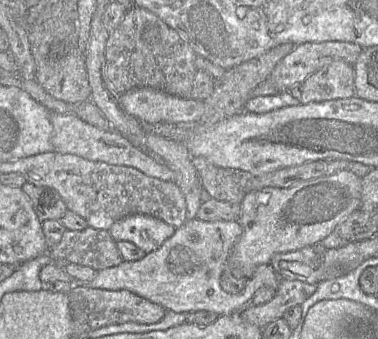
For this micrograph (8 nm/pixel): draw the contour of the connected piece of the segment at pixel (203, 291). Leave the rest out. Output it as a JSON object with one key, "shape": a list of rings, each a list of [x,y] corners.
{"shape":[[[198,218],[188,219],[157,250],[146,254],[141,260],[123,261],[117,266],[99,270],[89,282],[75,281],[63,267],[54,262],[43,266],[39,277],[43,284],[60,280],[90,288],[128,290],[161,305],[166,311],[176,313],[209,311],[219,316],[237,314],[250,304],[257,290],[263,287],[258,272],[254,271],[246,287],[239,293],[229,294],[221,288],[220,279],[242,231],[238,221],[207,222]]]}

